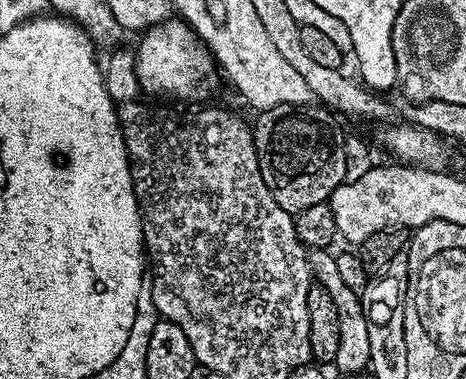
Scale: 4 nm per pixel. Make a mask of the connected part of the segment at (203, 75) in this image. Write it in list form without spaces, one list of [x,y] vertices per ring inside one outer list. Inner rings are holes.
[[[185,23],[176,26],[153,26],[139,37],[140,49],[134,52],[134,67],[141,93],[153,92],[156,96],[168,96],[177,92],[196,100],[208,88],[214,72],[214,57]]]

